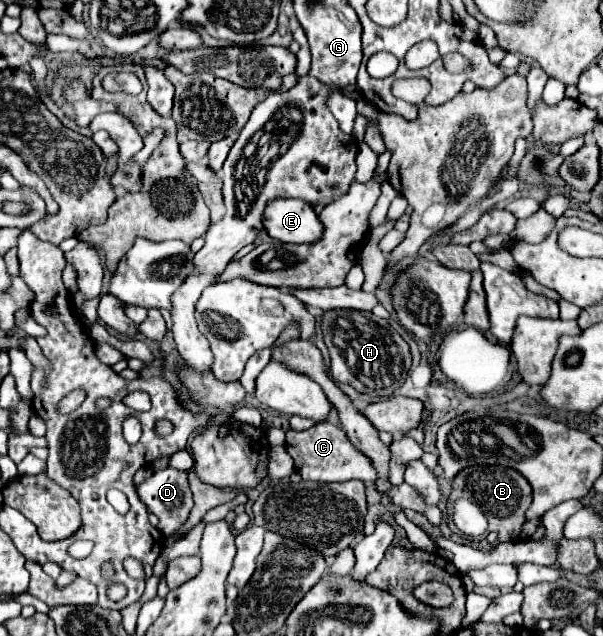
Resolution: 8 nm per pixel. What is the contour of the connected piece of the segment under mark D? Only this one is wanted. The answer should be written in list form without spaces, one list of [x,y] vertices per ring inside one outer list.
[[[170,466],[144,480],[138,486],[138,496],[148,506],[148,512],[158,516],[158,530],[166,536],[174,534],[186,524],[194,506],[188,472]]]

